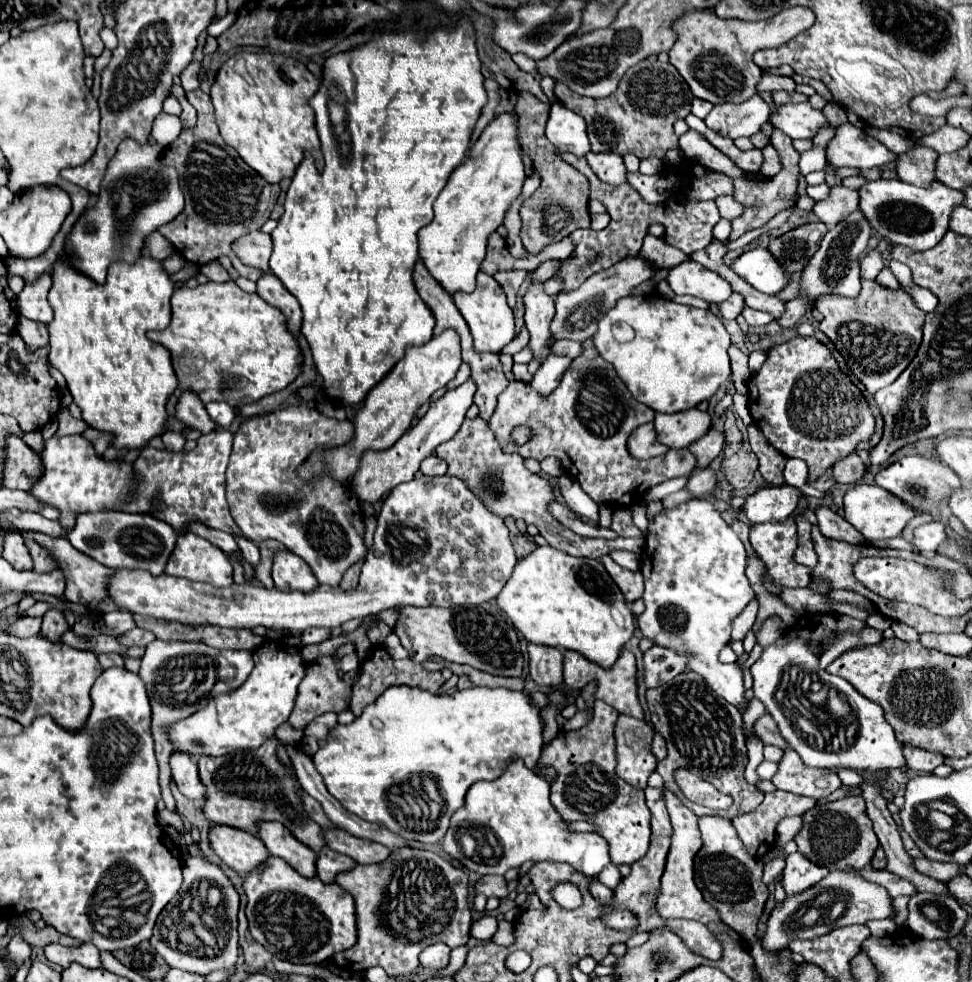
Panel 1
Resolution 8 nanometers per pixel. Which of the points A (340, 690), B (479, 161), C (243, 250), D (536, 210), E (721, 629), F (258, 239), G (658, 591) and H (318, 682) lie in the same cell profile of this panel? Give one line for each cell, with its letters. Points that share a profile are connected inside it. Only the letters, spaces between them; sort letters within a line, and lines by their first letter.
A H
B
C F
D
E G

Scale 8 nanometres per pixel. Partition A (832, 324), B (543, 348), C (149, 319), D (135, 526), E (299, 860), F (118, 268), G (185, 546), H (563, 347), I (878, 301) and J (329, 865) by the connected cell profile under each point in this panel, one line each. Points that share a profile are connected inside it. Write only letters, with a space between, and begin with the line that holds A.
A I
B
C F
D
E
G
H
J

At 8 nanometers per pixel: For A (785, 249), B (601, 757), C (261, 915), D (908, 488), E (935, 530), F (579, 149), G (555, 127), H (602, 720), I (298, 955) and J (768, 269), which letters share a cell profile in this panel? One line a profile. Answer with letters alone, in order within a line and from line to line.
A
B H
C I
D
E
F G
J

